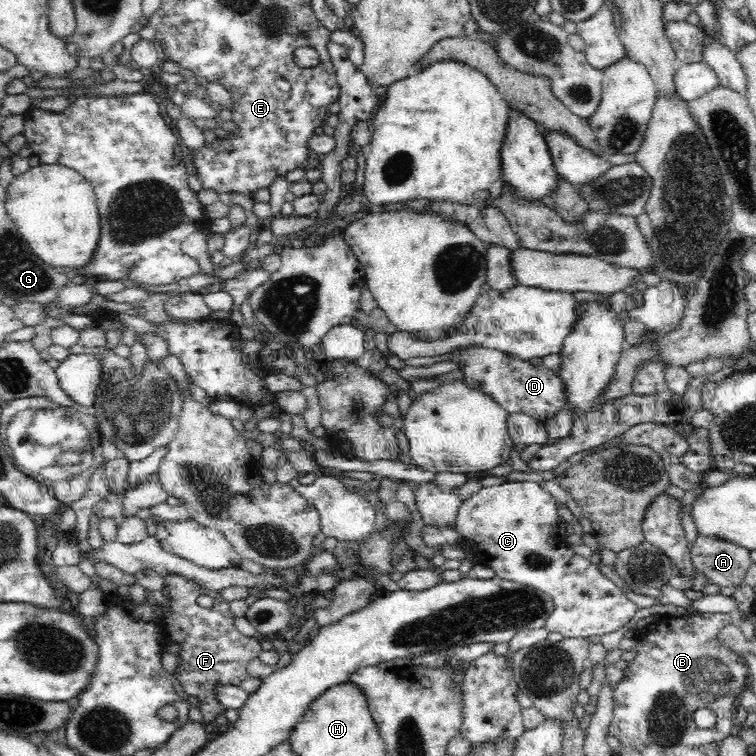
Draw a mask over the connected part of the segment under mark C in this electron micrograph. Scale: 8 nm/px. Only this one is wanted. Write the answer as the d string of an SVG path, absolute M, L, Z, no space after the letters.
M504 481L500 486L482 488L461 502L455 524L461 536L469 543L477 564L491 568L497 578L539 589L552 598L555 607L546 619L546 630L560 632L564 638L587 638L614 632L638 612L638 606L626 598L620 586L602 574L598 565L576 555L568 544L556 537L552 529L559 518L559 507L556 504L558 502L555 498L543 490L538 482Z

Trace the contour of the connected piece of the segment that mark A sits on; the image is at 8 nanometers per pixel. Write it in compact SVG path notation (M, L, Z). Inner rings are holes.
M698 533L691 548L694 570L704 574L711 584L719 587L742 585L753 563L750 549L734 542L706 537Z

